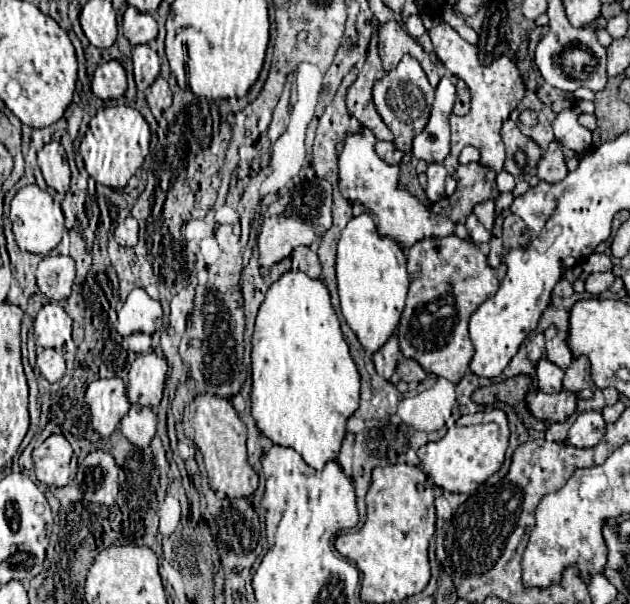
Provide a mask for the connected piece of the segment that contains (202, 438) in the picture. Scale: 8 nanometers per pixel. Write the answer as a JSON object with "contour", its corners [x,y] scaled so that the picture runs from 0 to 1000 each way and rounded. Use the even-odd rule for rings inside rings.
{"contour":[[[341,654],[310,657],[306,667],[297,671],[294,677],[290,707],[294,707],[294,720],[306,727],[313,743],[319,747],[332,786],[332,803],[344,820],[379,826],[379,823],[398,823],[405,816],[411,803],[411,790],[405,776],[392,767],[392,747],[389,747],[392,707],[373,684],[363,661],[348,661]]]}

